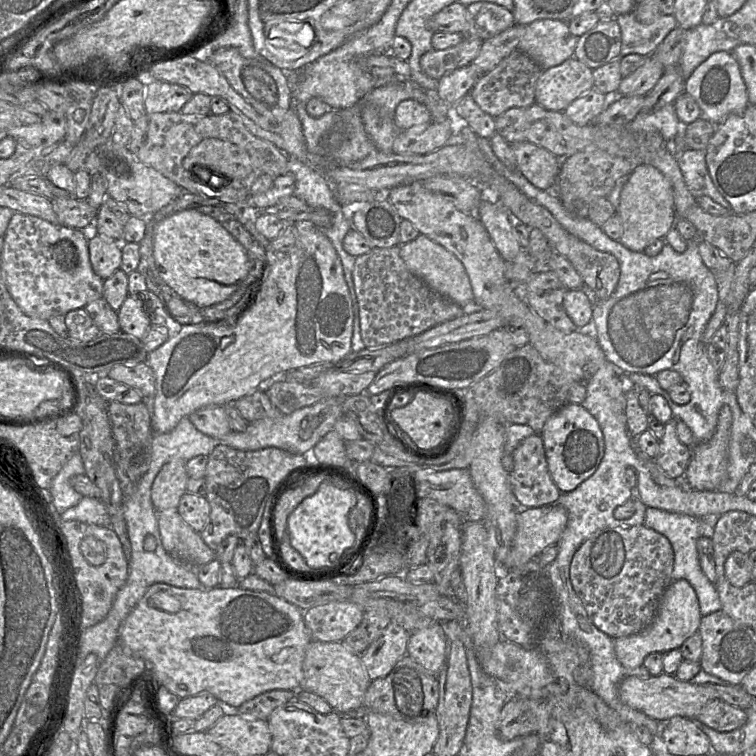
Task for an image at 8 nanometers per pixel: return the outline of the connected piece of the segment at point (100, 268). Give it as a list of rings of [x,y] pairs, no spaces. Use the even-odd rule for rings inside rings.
[[[96,235],[88,240],[89,259],[93,271],[106,280],[120,269],[121,243]]]

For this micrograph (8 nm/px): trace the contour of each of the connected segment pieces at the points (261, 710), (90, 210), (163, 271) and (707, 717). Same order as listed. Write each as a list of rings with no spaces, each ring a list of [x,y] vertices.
[[[270,690],[240,705],[237,714],[249,719],[267,720],[279,706],[296,698],[297,691]]]
[[[54,185],[52,191],[54,196],[57,196],[51,201],[60,225],[83,229],[94,223],[98,209],[91,206],[86,199],[79,200],[74,196],[68,196],[65,190]]]
[[[196,208],[185,209],[164,218],[154,227],[153,236],[153,255],[160,277],[178,295],[198,307],[210,307],[223,302],[238,289],[248,275],[249,259],[245,248],[221,225],[220,222],[216,221],[211,216],[200,213]]]
[[[723,700],[709,701],[699,712],[697,720],[719,732],[727,732],[740,728],[747,720],[745,710],[735,707]]]

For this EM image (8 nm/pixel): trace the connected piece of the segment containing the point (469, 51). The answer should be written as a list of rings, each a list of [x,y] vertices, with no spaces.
[[[464,38],[459,44],[445,50],[430,50],[420,59],[421,70],[428,77],[440,80],[443,76],[472,63],[483,40]]]

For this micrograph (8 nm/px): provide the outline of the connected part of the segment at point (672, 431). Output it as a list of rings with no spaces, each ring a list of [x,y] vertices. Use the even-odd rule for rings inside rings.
[[[673,417],[664,425],[655,462],[668,477],[682,480],[691,458],[691,448],[678,439],[676,424],[677,419]]]

